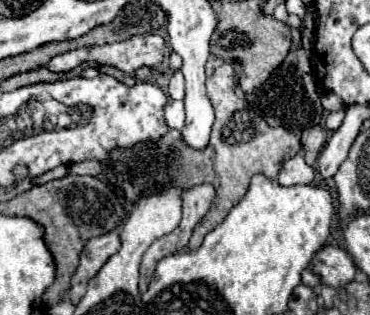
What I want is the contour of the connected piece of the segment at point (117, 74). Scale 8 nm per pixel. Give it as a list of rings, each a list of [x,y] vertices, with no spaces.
[[[107,65],[101,66],[99,68],[99,71],[101,74],[110,75],[116,78],[118,81],[122,82],[124,85],[128,87],[134,86],[137,82],[136,78],[133,75],[124,73],[112,66],[107,66]]]

